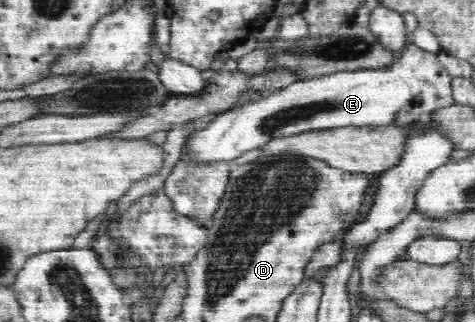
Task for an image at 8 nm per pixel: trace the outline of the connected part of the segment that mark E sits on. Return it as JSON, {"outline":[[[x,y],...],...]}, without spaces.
{"outline":[[[415,43],[406,46],[391,66],[385,68],[341,71],[321,75],[311,79],[299,80],[273,94],[249,101],[225,113],[217,115],[212,121],[190,134],[189,142],[183,145],[181,162],[190,165],[206,165],[207,162],[228,162],[239,158],[249,150],[262,148],[274,138],[283,138],[309,132],[340,128],[343,126],[403,126],[415,122],[422,114],[439,110],[455,104],[452,95],[452,76],[445,70],[436,54],[421,50]]]}

